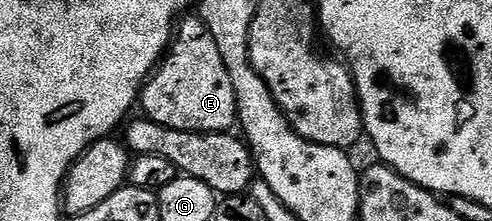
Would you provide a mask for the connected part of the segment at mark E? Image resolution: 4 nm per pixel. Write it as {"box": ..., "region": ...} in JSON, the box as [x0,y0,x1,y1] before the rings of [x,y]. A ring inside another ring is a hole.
{"box":[138,16,238,134],"region":[[[198,16],[188,17],[179,19],[172,45],[168,47],[160,65],[144,83],[138,106],[139,109],[144,109],[141,110],[143,117],[150,122],[157,122],[159,126],[191,134],[222,134],[231,131],[238,122],[234,84],[230,84],[230,72],[226,64],[222,64],[222,52],[218,52],[218,44],[214,44],[214,36],[210,36],[206,24]]]}

